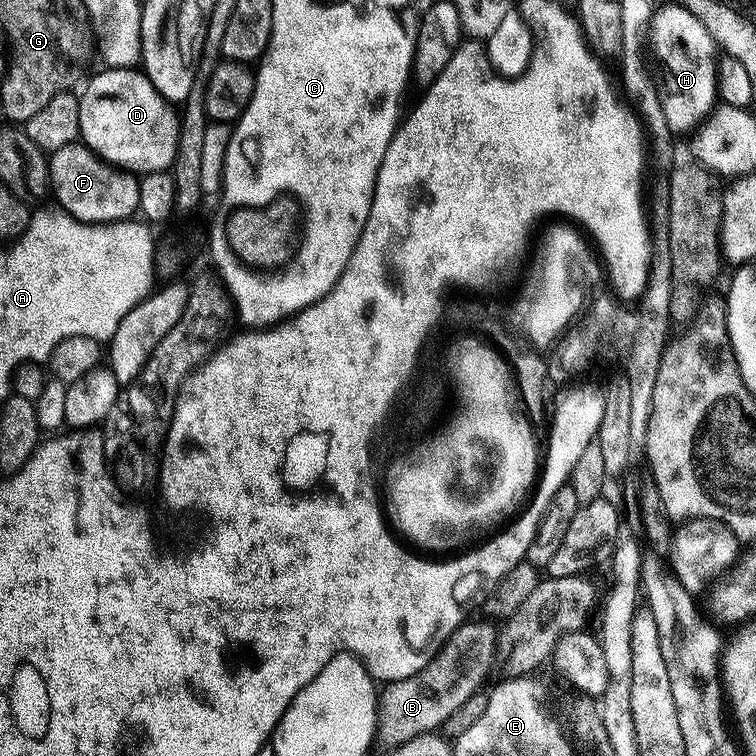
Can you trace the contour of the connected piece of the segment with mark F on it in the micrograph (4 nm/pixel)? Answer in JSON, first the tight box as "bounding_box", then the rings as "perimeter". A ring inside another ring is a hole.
{"bounding_box":[48,144,140,224],"perimeter":[[[68,144],[54,152],[49,159],[48,167],[48,184],[50,192],[52,188],[52,192],[59,202],[57,205],[81,224],[113,224],[131,219],[139,211],[140,186],[137,179],[131,173],[108,165],[82,144]]]}

